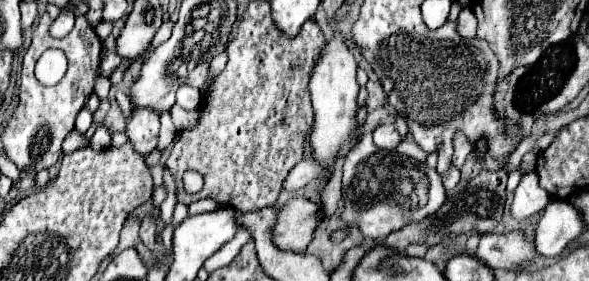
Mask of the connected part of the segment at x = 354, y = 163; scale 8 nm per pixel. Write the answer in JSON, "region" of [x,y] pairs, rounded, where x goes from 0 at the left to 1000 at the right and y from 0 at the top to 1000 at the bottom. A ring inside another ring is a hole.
{"region":[[[623,470],[586,562],[582,705],[582,783],[593,804],[610,804],[616,840],[626,840],[630,854],[650,854],[681,804],[735,762],[756,719],[756,669],[739,598],[681,555],[671,534],[640,527]]]}

